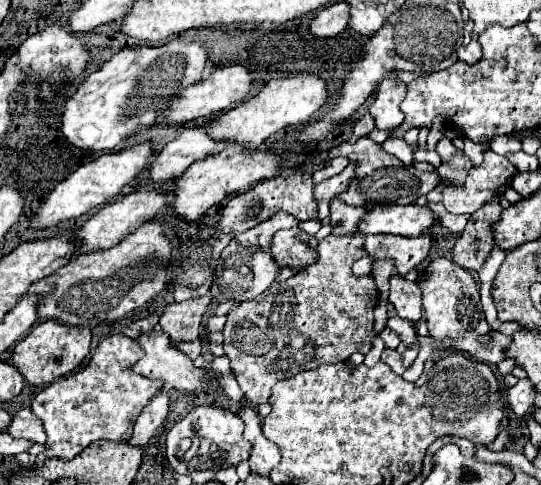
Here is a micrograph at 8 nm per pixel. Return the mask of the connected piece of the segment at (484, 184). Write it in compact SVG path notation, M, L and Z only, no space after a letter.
M491 149L485 153L485 161L473 167L467 175L465 185L449 185L443 191L443 205L451 213L475 213L485 203L495 199L499 191L513 179L517 167L509 163L507 157L493 153Z

